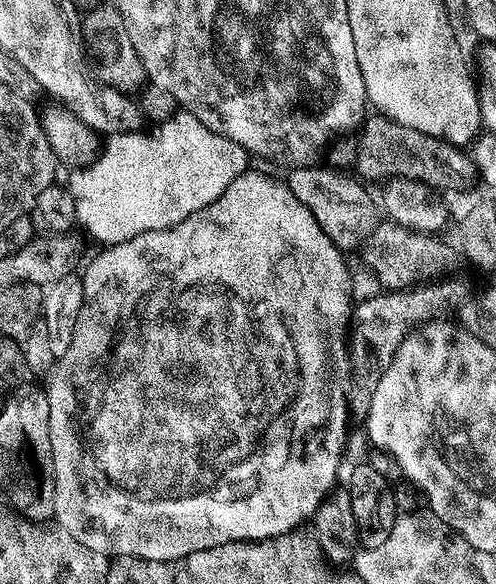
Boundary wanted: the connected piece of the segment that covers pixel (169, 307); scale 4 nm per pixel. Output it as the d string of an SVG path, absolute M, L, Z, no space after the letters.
M246 171L246 172L244 172L244 173L241 173L241 174L240 174L240 175L239 175L239 176L237 176L237 177L236 177L236 179L234 179L234 181L232 181L232 183L230 183L230 184L229 184L229 186L228 186L228 187L227 187L227 191L223 191L223 195L219 195L219 199L215 199L215 200L214 200L214 201L213 201L213 202L212 202L212 203L210 203L210 204L209 204L209 205L208 205L208 206L207 206L207 207L203 207L203 208L202 208L202 209L200 209L200 210L199 210L199 211L195 211L195 212L194 212L194 213L193 213L193 214L192 214L192 215L191 215L191 216L189 216L189 217L188 217L188 218L187 218L187 219L183 219L183 220L182 220L182 221L181 221L181 222L179 222L179 224L178 224L178 225L172 225L172 227L171 227L171 228L170 228L170 229L152 229L152 230L151 230L151 231L147 231L147 232L146 232L146 233L140 233L140 234L139 234L139 235L135 235L135 236L134 236L134 237L132 237L132 238L131 238L131 239L127 239L127 240L126 240L126 241L124 241L124 242L123 242L123 243L119 243L119 244L118 244L118 245L111 245L111 246L108 246L108 247L105 247L105 248L102 248L102 249L101 249L101 250L100 250L100 251L101 251L101 252L102 252L102 253L101 253L101 254L99 254L99 255L98 255L98 257L97 257L97 258L95 258L95 259L94 259L94 261L93 261L93 262L91 262L91 263L90 263L90 265L89 265L89 266L87 266L87 267L86 267L86 269L85 269L85 274L83 274L83 275L82 275L82 274L80 274L80 277L79 277L79 280L80 280L80 282L81 282L81 286L82 286L82 287L83 287L83 307L82 307L82 308L81 308L81 310L80 310L80 311L79 311L79 319L78 319L78 320L77 320L77 322L76 322L76 323L75 323L75 335L71 335L71 343L72 343L72 344L73 344L73 345L72 345L72 346L71 346L71 347L67 347L67 351L66 351L66 352L65 352L65 353L64 353L64 355L62 355L62 357L58 357L58 358L57 358L57 364L56 364L56 365L54 365L54 366L53 366L53 371L52 371L52 373L50 373L50 374L49 374L49 376L48 376L48 378L47 378L47 392L48 392L48 394L49 394L49 402L50 402L50 403L51 403L51 455L52 455L52 456L53 456L53 474L54 474L54 475L55 475L55 511L54 511L54 513L53 513L53 514L54 514L54 516L55 516L55 521L56 521L56 524L57 524L57 525L58 525L58 526L59 526L59 528L61 528L61 529L62 529L62 530L63 530L63 531L67 531L67 535L71 535L71 536L72 536L72 537L73 537L73 538L74 538L74 539L75 539L75 540L77 540L77 541L78 541L78 542L79 542L79 543L83 543L83 544L84 544L84 545L86 545L86 546L87 546L87 548L89 548L89 551L99 551L99 552L100 552L100 553L101 553L101 554L102 554L102 555L104 555L104 557L107 557L107 558L110 558L110 559L112 559L112 558L115 558L115 557L122 557L122 556L123 556L123 555L131 555L131 556L132 556L132 557L138 557L138 558L139 558L139 559L155 559L155 560L156 560L156 561L174 561L174 560L175 560L175 559L179 559L179 558L180 558L180 557L186 557L186 556L187 556L187 555L191 555L191 554L192 554L192 553L194 553L194 552L195 552L195 551L207 551L207 547L219 547L219 546L220 546L220 545L222 545L222 544L223 544L223 543L231 543L231 542L232 542L232 541L262 541L262 540L263 540L263 539L267 539L267 538L268 538L268 537L278 537L278 536L279 536L279 535L283 535L283 534L284 534L284 533L292 533L292 532L294 532L294 531L297 531L297 530L300 530L300 529L301 529L301 528L302 528L302 526L304 526L304 525L301 525L301 524L303 524L303 523L304 523L304 521L305 521L305 524L306 524L306 522L308 522L308 521L309 521L309 520L310 520L310 518L312 518L312 515L313 515L313 512L314 512L314 511L316 511L316 509L318 509L318 508L319 508L319 507L320 507L320 505L322 505L322 503L324 503L324 502L325 502L325 499L326 499L326 497L328 497L328 496L330 496L330 494L332 494L332 493L333 493L333 492L334 492L334 489L335 489L335 486L333 486L333 484L335 484L335 483L336 483L336 481L337 481L337 472L339 472L339 471L340 471L340 469L341 469L341 452L343 452L343 451L344 451L344 449L345 449L345 432L347 432L347 431L348 431L348 429L349 429L349 421L350 421L350 422L351 422L351 412L350 412L350 409L349 409L349 347L348 347L348 344L347 344L347 334L348 334L348 333L349 333L349 332L350 332L350 329L351 329L351 306L352 306L352 305L353 305L353 304L354 304L354 301L355 301L355 296L354 296L354 297L353 297L353 281L352 281L352 279L351 279L351 278L349 278L349 269L348 269L348 267L347 267L347 266L345 266L345 257L346 257L346 254L345 254L345 253L344 253L344 252L342 252L342 250L340 250L340 249L338 249L338 247L337 247L337 244L335 244L335 242L333 242L333 241L332 241L332 240L331 240L331 238L329 238L329 236L328 236L328 235L326 235L326 234L325 234L325 232L324 232L324 231L323 231L323 227L319 227L319 223L315 223L315 215L311 215L311 211L307 211L307 207L303 207L303 205L302 205L302 204L301 204L301 203L299 203L299 201L298 201L298 200L297 200L297 199L295 199L295 197L294 197L294 196L293 196L293 195L291 195L291 193L290 193L290 191L289 191L289 187L288 187L288 184L286 184L286 182L285 182L285 181L284 181L284 180L281 180L281 181L276 181L276 179L275 179L275 178L273 178L273 177L268 177L268 175L267 175L267 174L265 174L265 173L253 173L253 172L254 172L254 171Z

